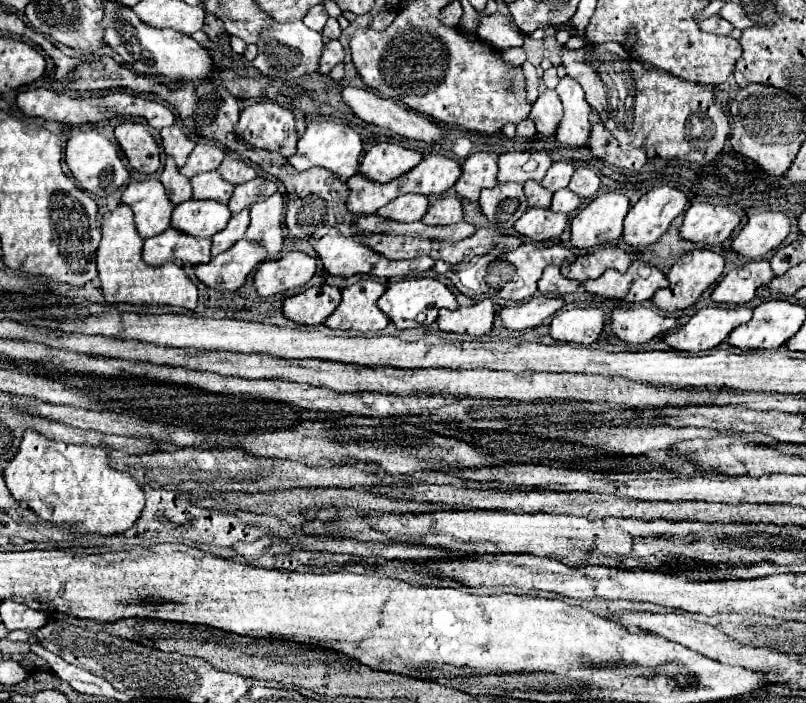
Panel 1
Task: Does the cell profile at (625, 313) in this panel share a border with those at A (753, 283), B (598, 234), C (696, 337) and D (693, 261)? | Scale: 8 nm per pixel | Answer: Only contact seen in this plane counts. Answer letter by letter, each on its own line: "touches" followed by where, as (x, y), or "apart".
A: apart
B: apart
C: touches (668, 331)
D: touches (659, 308)

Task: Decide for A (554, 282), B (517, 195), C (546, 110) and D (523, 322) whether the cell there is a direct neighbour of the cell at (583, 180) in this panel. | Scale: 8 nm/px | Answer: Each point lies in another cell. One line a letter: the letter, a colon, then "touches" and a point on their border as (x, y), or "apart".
A: apart
B: apart
C: apart
D: apart

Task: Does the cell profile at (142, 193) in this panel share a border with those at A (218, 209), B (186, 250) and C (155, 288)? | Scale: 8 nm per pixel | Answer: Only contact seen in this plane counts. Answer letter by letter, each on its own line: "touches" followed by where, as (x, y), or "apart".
A: touches (171, 214)
B: touches (157, 233)
C: touches (134, 219)

